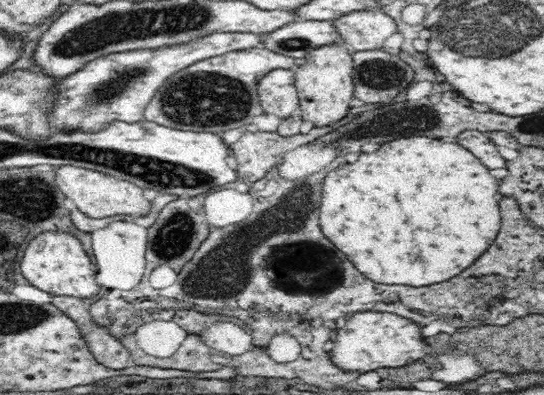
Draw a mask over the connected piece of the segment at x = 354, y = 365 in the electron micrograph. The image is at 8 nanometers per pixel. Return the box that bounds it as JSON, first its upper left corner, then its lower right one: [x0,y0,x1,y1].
[330,311,431,372]

